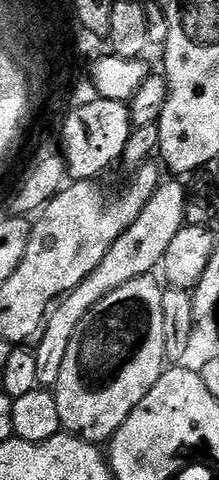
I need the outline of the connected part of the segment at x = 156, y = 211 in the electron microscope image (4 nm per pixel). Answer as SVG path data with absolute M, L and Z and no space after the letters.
M177 178L170 179L170 181L170 184L165 182L158 187L151 202L147 202L147 206L143 206L143 214L139 214L139 218L135 218L135 222L131 222L131 226L127 226L127 230L123 234L119 234L115 246L111 246L111 250L107 250L107 258L103 258L103 262L99 266L95 266L95 270L91 270L89 277L48 313L43 331L36 341L37 348L35 347L40 387L49 390L56 385L59 370L63 370L63 358L67 354L67 346L71 346L71 337L87 313L103 297L111 294L111 290L119 290L119 286L123 286L135 278L150 275L154 271L152 268L156 264L158 267L164 261L165 251L171 238L175 238L175 234L179 234L179 230L186 227L186 185Z

